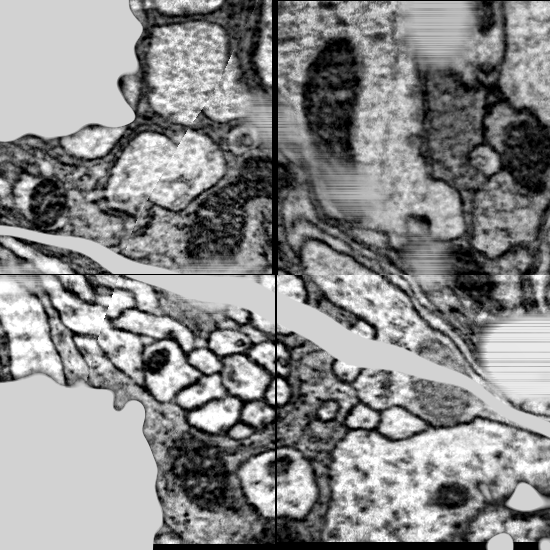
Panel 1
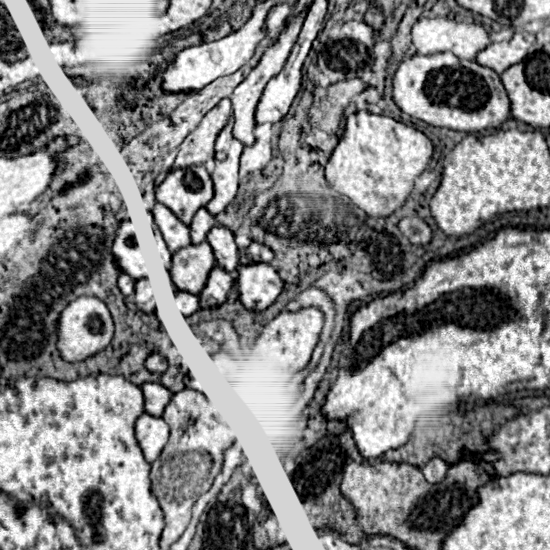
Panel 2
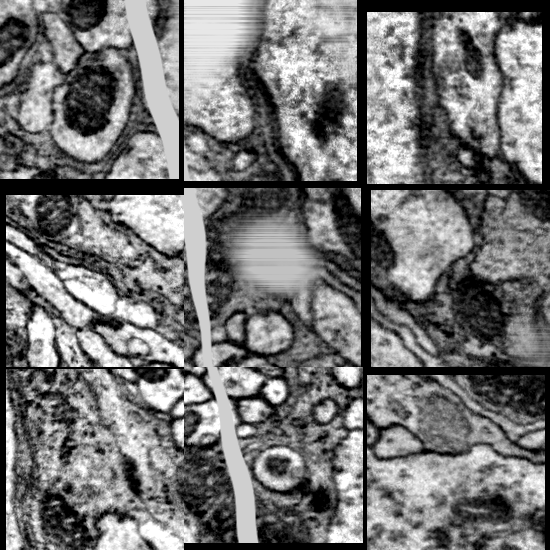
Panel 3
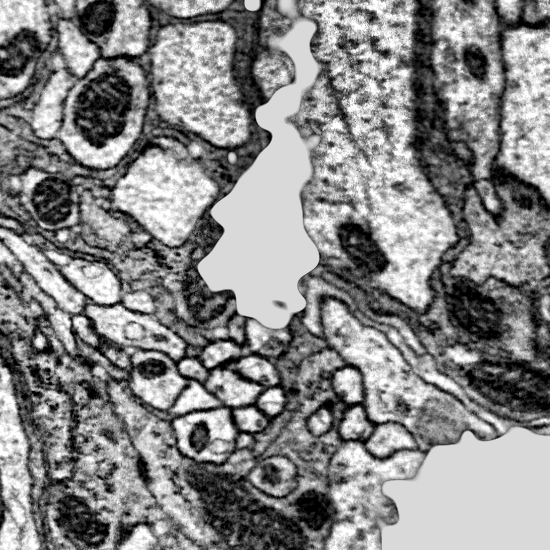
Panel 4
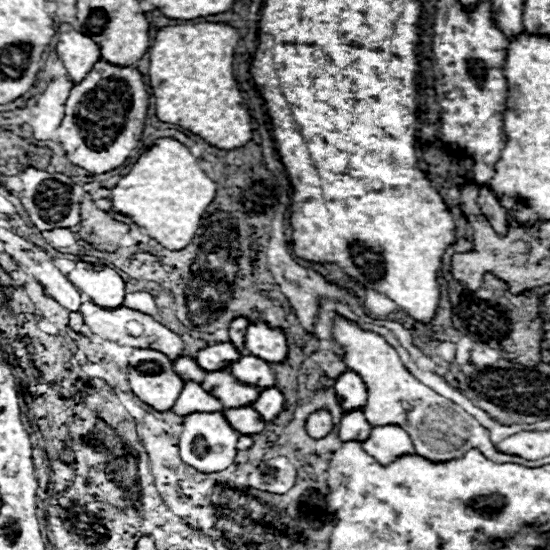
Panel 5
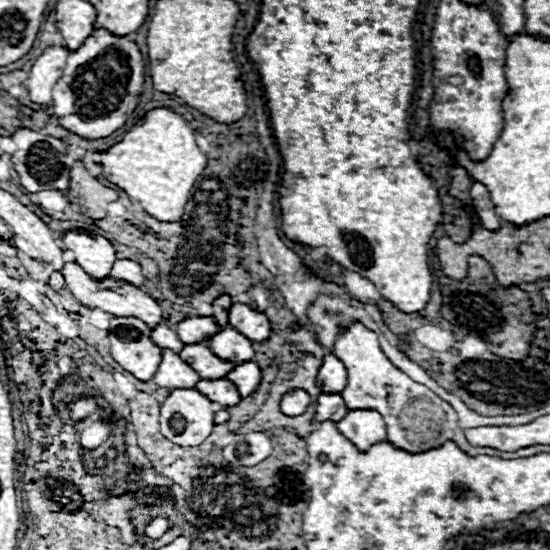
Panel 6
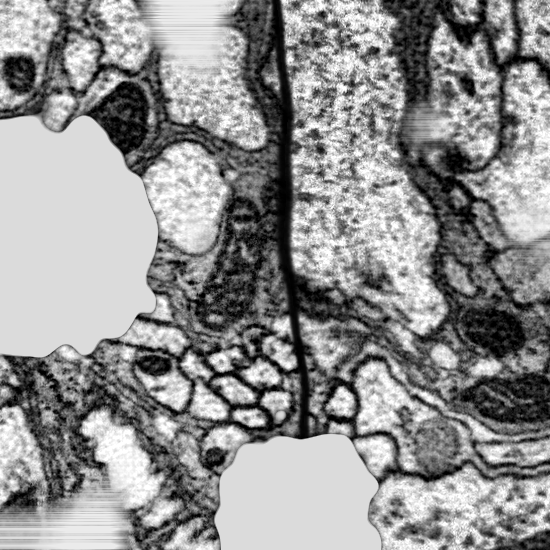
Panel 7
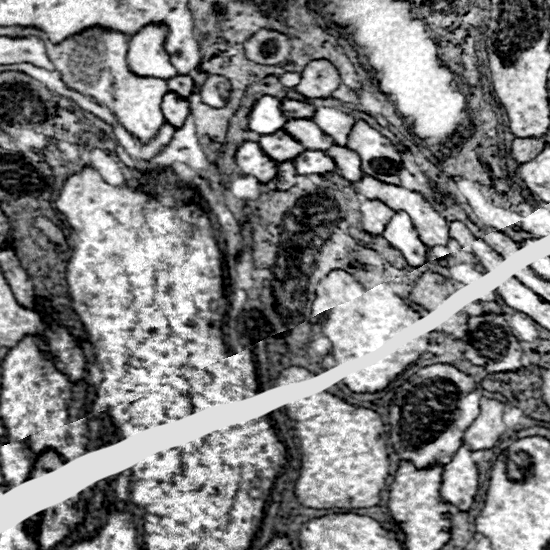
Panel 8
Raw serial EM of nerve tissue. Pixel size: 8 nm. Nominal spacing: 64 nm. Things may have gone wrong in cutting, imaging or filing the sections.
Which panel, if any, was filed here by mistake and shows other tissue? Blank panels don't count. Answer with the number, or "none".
none

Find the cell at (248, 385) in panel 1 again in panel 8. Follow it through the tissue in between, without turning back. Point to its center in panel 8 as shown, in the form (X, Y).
(303, 130)

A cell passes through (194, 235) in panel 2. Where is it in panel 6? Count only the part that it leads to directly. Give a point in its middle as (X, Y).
(163, 335)

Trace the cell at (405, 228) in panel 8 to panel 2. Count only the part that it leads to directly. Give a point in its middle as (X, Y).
(277, 95)

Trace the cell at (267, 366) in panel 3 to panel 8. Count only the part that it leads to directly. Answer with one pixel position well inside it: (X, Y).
(277, 145)

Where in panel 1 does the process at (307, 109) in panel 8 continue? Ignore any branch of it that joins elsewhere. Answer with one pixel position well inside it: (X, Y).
(259, 414)

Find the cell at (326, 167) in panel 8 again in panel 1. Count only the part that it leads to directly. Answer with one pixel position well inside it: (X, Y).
(223, 342)

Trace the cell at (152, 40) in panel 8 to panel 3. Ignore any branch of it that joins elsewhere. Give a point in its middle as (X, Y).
(398, 441)

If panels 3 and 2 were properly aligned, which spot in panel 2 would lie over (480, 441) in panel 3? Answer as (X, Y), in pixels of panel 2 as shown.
(162, 515)

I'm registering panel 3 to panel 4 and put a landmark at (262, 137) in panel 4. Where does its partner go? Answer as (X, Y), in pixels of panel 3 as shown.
(267, 131)

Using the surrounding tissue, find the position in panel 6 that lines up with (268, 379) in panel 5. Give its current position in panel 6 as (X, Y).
(249, 353)

